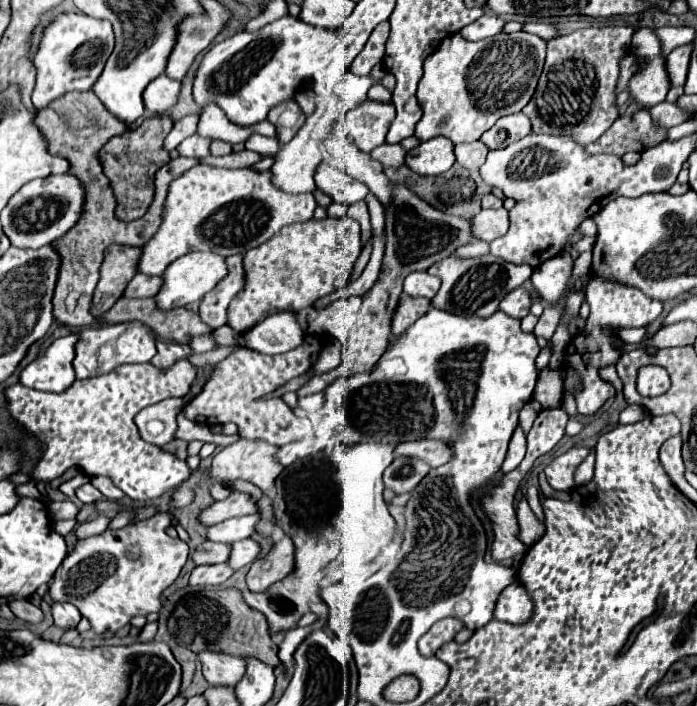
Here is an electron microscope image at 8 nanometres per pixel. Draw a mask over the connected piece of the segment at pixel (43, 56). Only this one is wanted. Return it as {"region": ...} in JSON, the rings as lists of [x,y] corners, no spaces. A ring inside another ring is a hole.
{"region":[[[84,12],[56,14],[52,22],[42,30],[38,52],[34,54],[32,60],[36,68],[36,88],[34,88],[36,110],[46,108],[52,100],[68,92],[90,90],[92,84],[102,74],[112,48],[114,48],[114,32],[110,22],[90,18]]]}

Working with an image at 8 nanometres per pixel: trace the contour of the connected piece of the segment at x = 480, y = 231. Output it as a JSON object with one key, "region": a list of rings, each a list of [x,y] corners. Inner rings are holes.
{"region":[[[498,208],[498,210],[482,210],[480,214],[474,216],[474,236],[492,242],[508,232],[508,210]]]}

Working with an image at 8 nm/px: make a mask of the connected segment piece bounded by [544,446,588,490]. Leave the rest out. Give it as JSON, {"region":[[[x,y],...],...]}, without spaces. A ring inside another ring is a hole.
{"region":[[[574,446],[562,456],[554,458],[546,468],[546,478],[554,490],[570,490],[574,488],[574,470],[588,456],[588,448]]]}

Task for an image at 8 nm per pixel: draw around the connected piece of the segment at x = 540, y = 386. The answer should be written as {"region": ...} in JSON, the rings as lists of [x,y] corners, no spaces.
{"region":[[[544,367],[539,374],[533,398],[540,402],[543,409],[562,407],[562,378],[560,369]]]}

